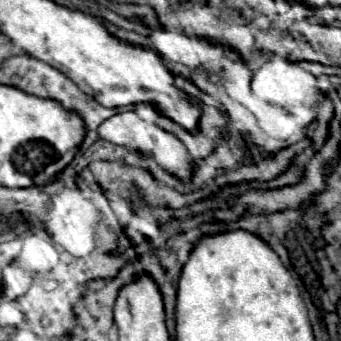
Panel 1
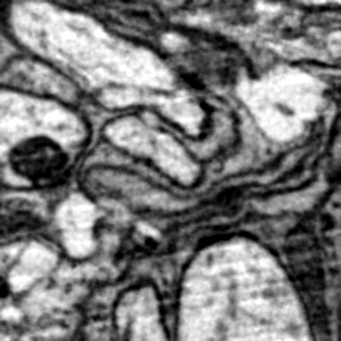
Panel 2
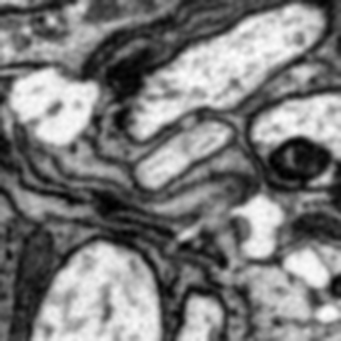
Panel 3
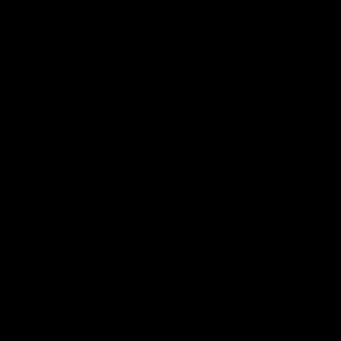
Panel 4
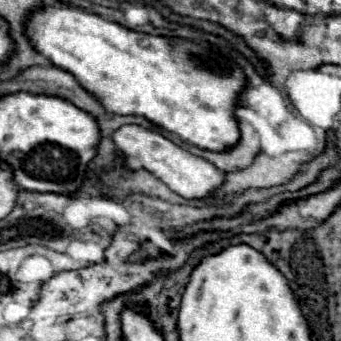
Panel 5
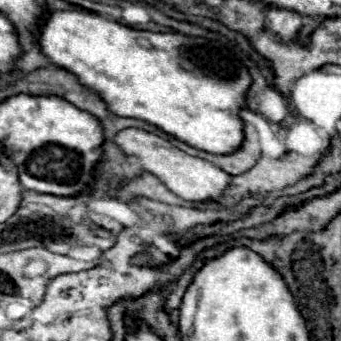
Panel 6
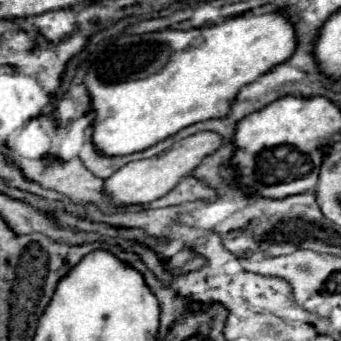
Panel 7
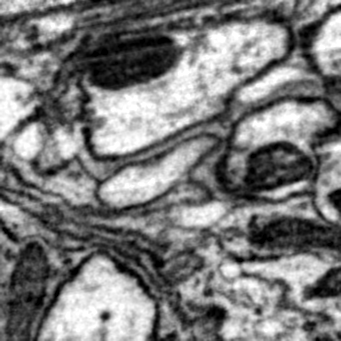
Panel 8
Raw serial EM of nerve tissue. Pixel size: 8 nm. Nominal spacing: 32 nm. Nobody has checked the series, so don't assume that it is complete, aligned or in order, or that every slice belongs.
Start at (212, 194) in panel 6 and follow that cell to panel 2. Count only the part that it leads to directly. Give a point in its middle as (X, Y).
(171, 159)

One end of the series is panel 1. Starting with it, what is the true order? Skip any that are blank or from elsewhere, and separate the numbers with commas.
1, 2, 3, 5, 6, 7, 8

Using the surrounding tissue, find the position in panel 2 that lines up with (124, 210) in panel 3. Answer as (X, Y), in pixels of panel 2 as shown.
(216, 210)

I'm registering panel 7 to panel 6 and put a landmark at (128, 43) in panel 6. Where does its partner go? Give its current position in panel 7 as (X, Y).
(212, 43)

